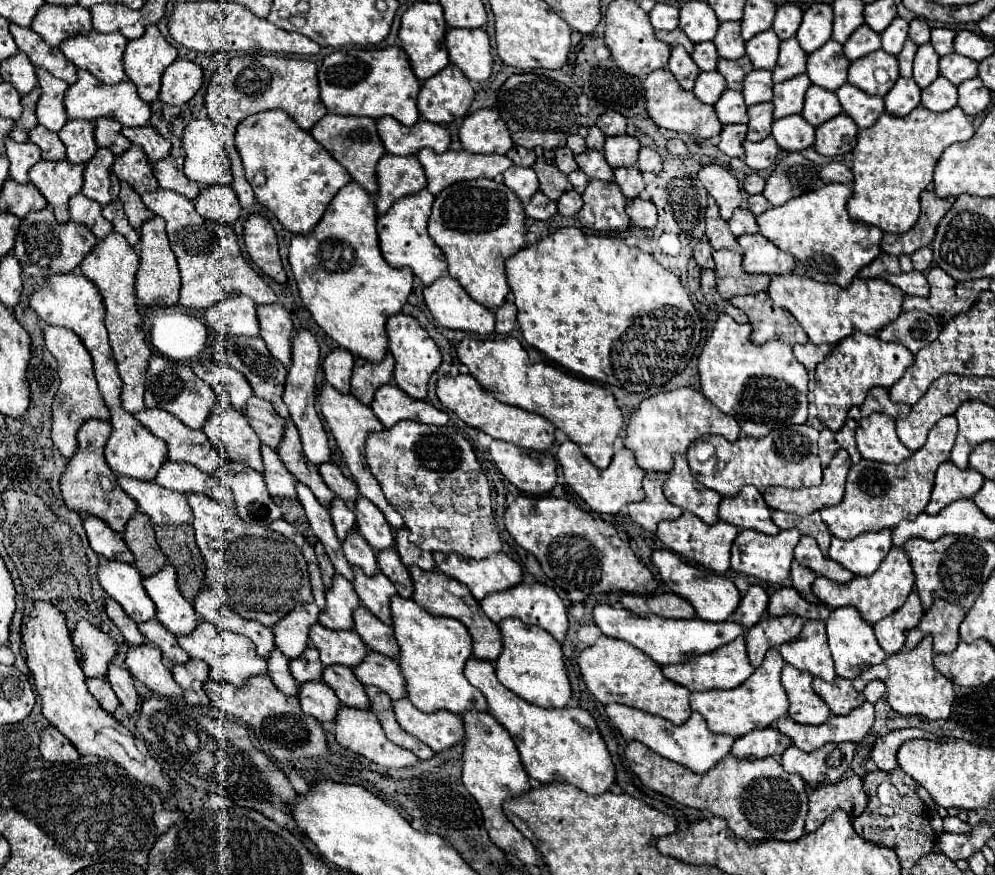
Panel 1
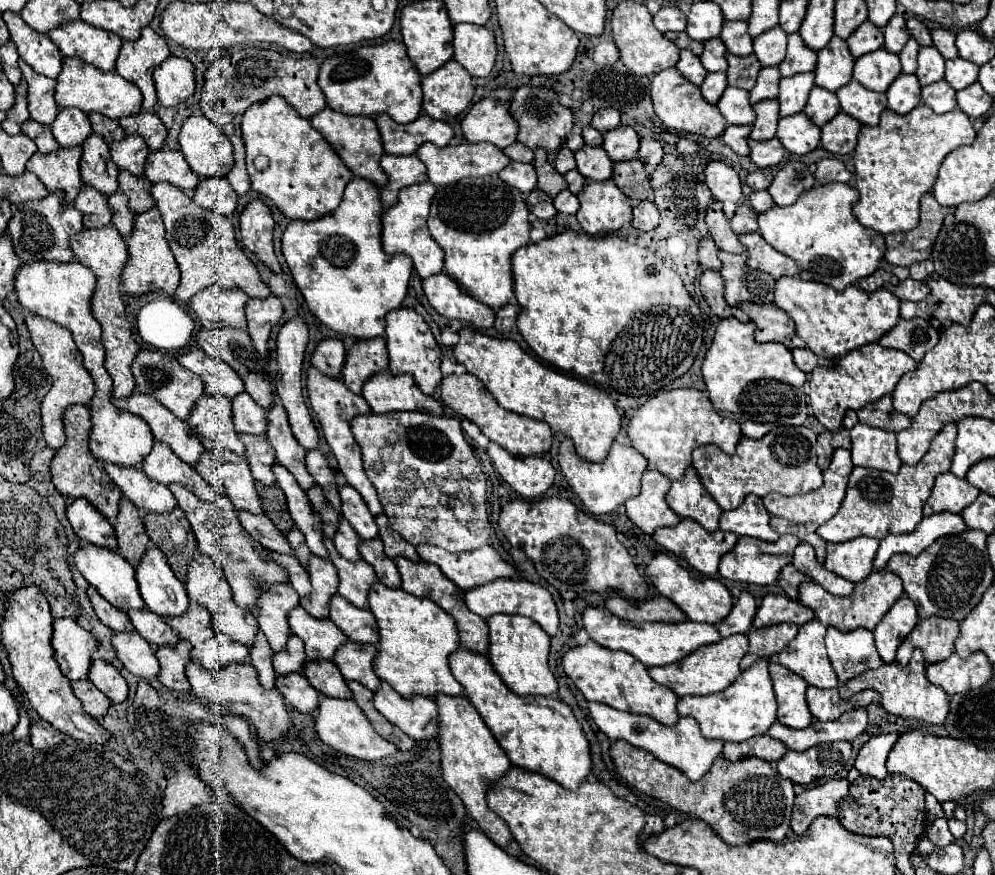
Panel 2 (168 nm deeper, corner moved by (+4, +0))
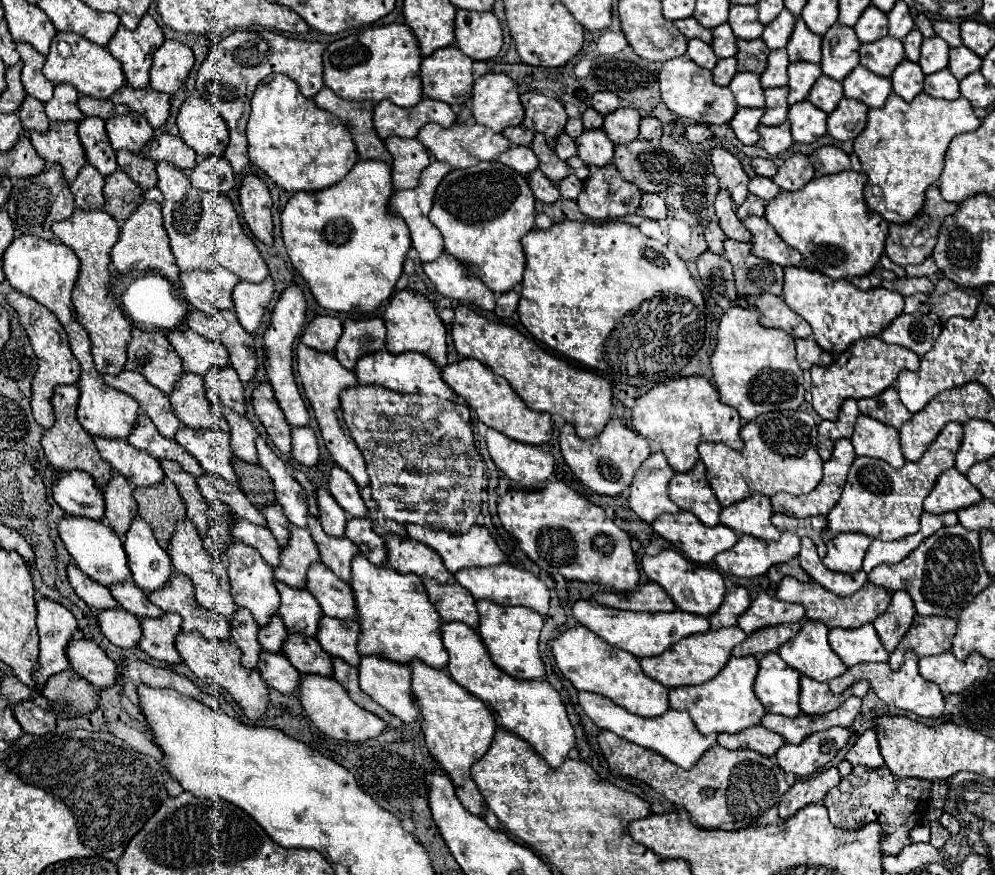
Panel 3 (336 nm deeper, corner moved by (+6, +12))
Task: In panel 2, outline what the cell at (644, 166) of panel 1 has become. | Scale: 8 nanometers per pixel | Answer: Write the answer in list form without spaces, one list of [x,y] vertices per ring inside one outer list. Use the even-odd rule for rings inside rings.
[[[653,137],[641,139],[639,159],[641,159],[645,165],[659,165],[661,159],[663,159],[663,147],[661,147],[661,143],[655,141]]]

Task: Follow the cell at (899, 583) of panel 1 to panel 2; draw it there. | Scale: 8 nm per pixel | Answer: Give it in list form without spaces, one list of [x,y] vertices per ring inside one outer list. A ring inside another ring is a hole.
[[[873,571],[865,581],[855,585],[853,597],[833,597],[831,593],[823,591],[821,585],[813,583],[813,581],[805,581],[799,585],[799,603],[813,609],[815,617],[827,625],[827,627],[835,627],[839,631],[853,631],[853,629],[869,629],[873,631],[875,625],[881,621],[881,617],[891,609],[891,605],[903,595],[901,589],[901,579],[893,577],[893,573],[877,573]]]

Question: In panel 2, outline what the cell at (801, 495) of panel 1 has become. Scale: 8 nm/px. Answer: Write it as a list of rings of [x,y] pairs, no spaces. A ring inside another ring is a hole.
[[[837,449],[837,453],[833,455],[831,459],[831,465],[829,469],[825,469],[825,483],[823,487],[819,487],[817,491],[813,493],[807,493],[807,495],[801,495],[801,497],[781,497],[777,493],[769,493],[769,497],[763,499],[765,503],[765,509],[775,515],[775,517],[783,517],[795,525],[805,525],[805,523],[817,523],[817,525],[823,525],[825,521],[829,521],[841,507],[843,503],[843,497],[845,497],[845,489],[847,489],[847,479],[853,471],[853,463],[851,463],[851,451],[847,449]]]

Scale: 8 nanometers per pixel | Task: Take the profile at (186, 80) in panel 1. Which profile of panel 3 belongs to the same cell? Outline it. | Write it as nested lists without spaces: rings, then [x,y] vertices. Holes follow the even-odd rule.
[[[165,41],[153,55],[151,87],[159,93],[175,93],[187,81],[193,63],[193,51],[187,45]]]

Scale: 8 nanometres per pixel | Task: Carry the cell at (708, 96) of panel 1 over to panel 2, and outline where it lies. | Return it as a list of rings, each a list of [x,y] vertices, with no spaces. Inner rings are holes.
[[[709,73],[701,85],[701,93],[709,103],[717,103],[725,89],[727,89],[727,75],[725,73]]]

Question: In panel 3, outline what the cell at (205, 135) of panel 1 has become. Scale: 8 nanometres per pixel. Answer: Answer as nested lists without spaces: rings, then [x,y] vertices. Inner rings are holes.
[[[201,97],[187,99],[177,115],[183,141],[199,155],[223,155],[229,143],[229,129],[223,117]]]

